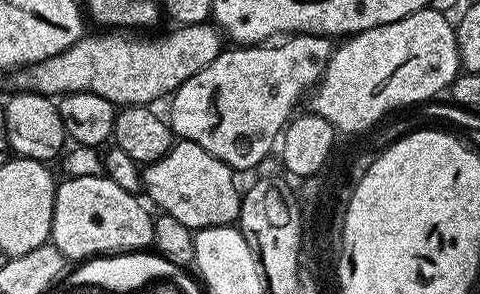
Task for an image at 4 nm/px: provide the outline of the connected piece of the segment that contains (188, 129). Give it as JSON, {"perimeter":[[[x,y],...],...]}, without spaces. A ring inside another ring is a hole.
{"perimeter":[[[294,33],[281,41],[270,41],[265,45],[234,45],[224,49],[216,61],[212,61],[212,65],[188,77],[188,81],[173,92],[169,100],[170,129],[179,140],[187,139],[200,145],[200,149],[208,149],[212,157],[224,161],[235,172],[250,171],[265,161],[266,154],[273,147],[275,150],[282,132],[295,114],[294,106],[301,99],[303,102],[307,92],[321,79],[331,54],[332,43],[327,36],[305,33]]]}

